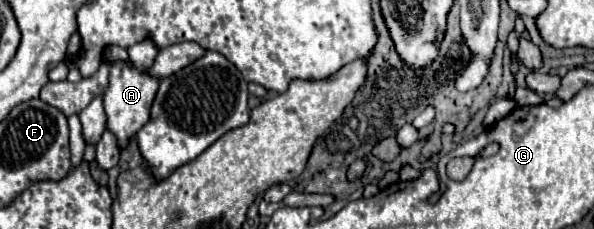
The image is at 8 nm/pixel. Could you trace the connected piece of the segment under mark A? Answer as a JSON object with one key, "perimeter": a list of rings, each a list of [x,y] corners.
{"perimeter":[[[150,41],[136,43],[136,45],[128,47],[128,53],[130,53],[130,63],[112,63],[110,85],[102,95],[106,117],[108,117],[106,127],[108,127],[110,133],[114,133],[120,149],[124,149],[128,145],[128,141],[132,137],[136,137],[138,129],[148,123],[150,107],[152,107],[154,95],[156,95],[156,89],[158,89],[158,79],[152,79],[152,77],[144,75],[144,69],[148,69],[148,65],[152,65],[152,61],[158,53],[156,45],[152,45]]]}

